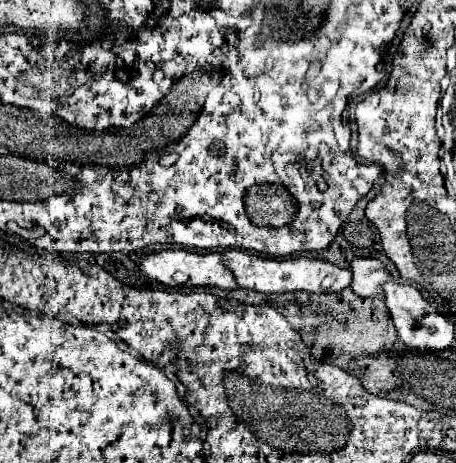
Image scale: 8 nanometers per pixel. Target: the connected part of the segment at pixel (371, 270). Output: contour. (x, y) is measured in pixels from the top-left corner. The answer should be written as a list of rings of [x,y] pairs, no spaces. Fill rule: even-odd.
[[[353,258],[351,270],[353,270],[351,290],[361,298],[383,292],[381,284],[391,280],[387,270],[383,270],[383,264],[377,258]]]

